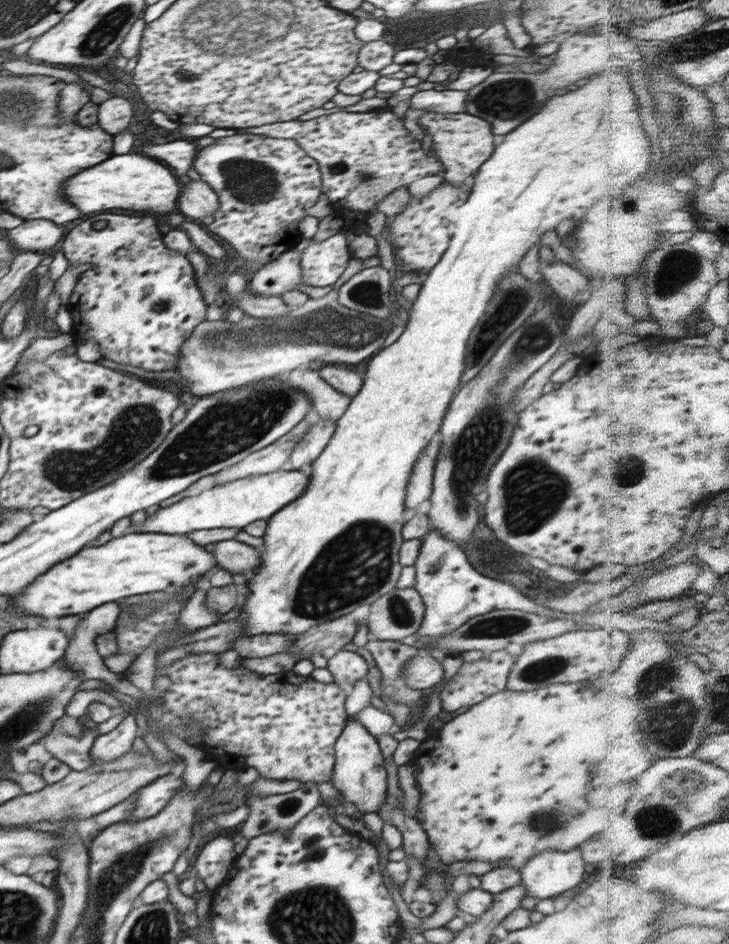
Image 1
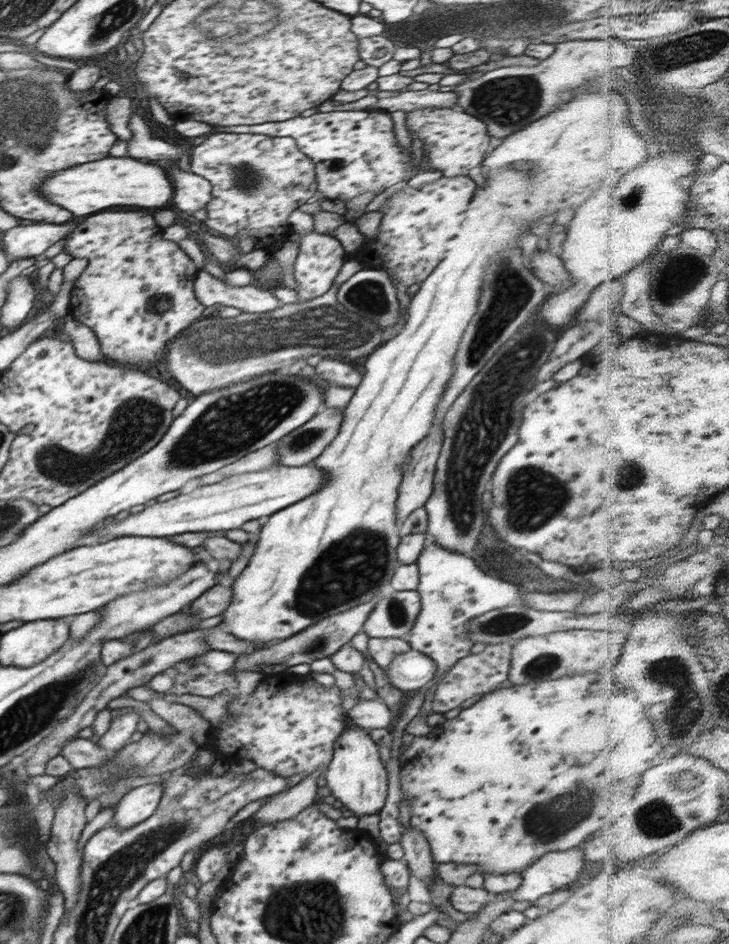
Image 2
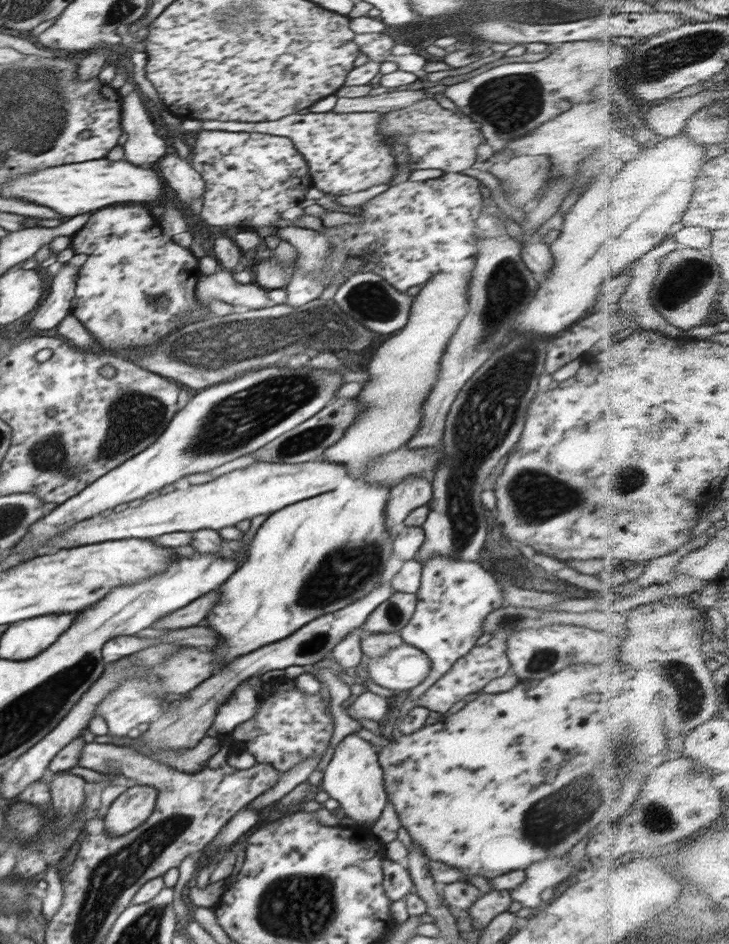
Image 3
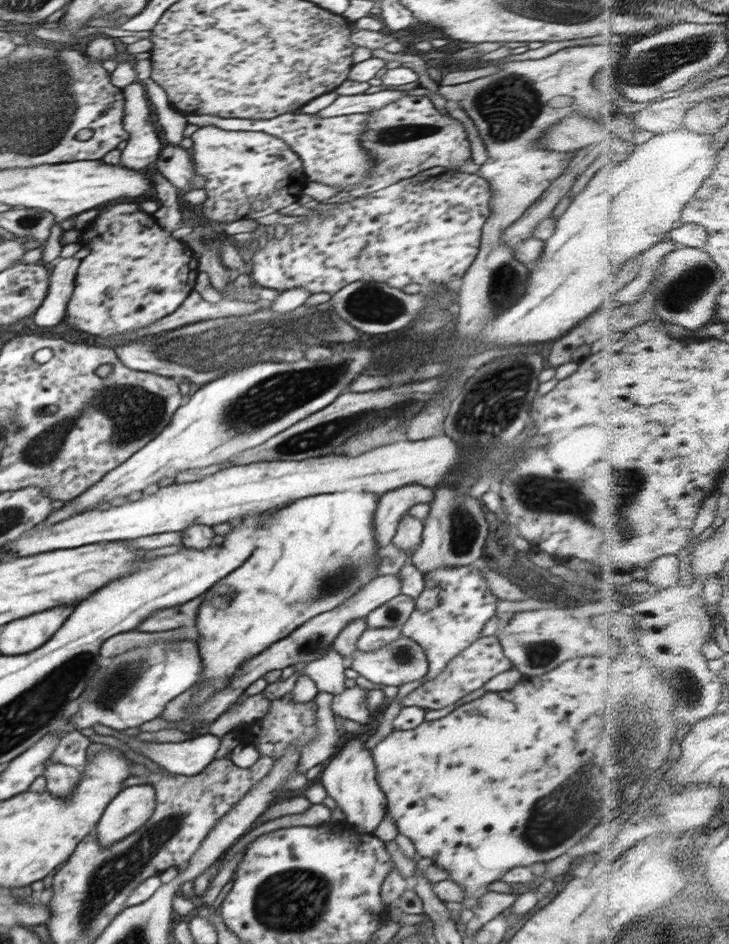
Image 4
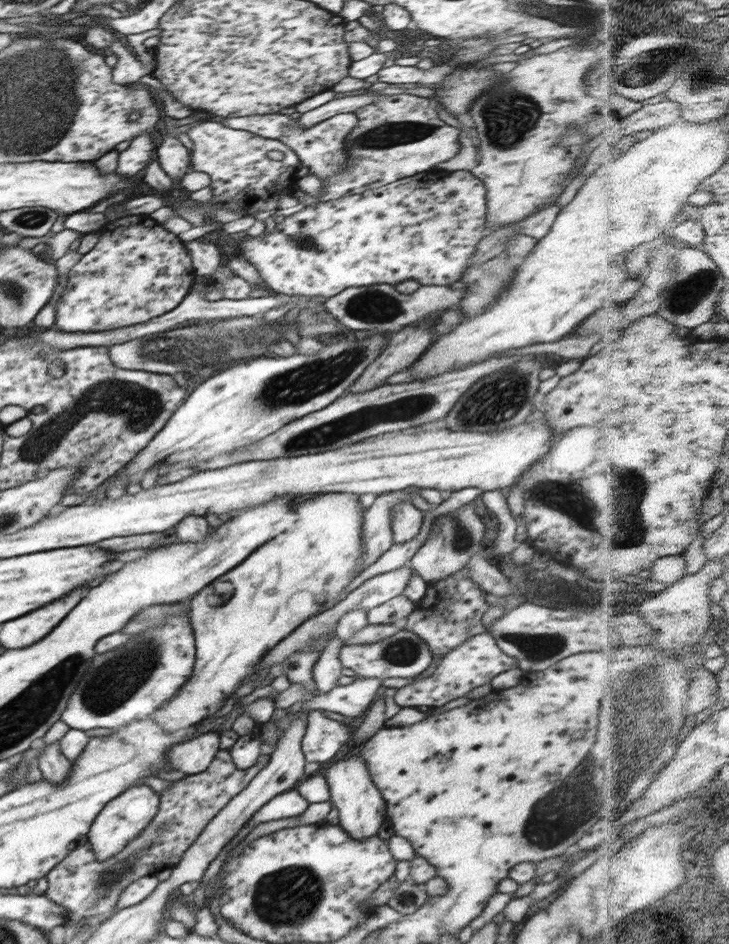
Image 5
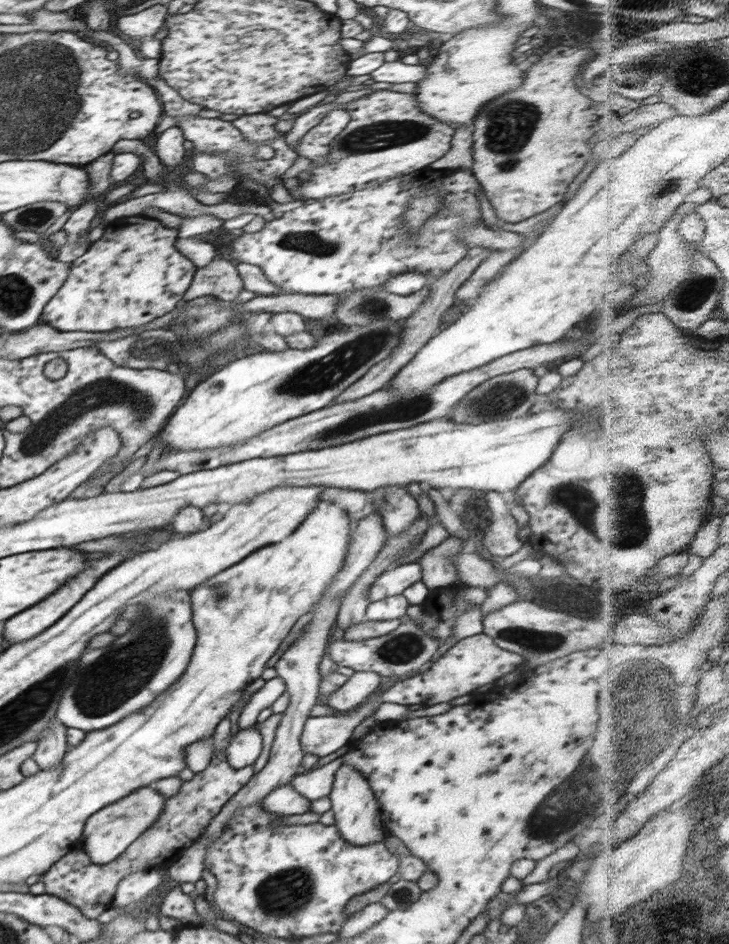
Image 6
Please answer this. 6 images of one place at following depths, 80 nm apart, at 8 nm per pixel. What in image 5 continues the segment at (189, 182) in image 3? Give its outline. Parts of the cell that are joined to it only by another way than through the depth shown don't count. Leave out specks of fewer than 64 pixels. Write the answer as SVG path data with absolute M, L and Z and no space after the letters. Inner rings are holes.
M177 133L165 134L162 144L156 150L156 158L168 176L172 176L174 180L182 180L186 174L192 171L192 152L182 145L177 136Z

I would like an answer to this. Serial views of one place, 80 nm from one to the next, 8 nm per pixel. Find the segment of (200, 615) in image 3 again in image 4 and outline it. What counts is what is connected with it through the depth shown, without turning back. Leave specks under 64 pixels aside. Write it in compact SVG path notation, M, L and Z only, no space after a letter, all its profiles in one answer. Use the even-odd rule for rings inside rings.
M197 596L184 604L158 610L150 617L146 617L146 620L142 621L134 631L153 633L195 625L196 615L202 603L202 596Z

